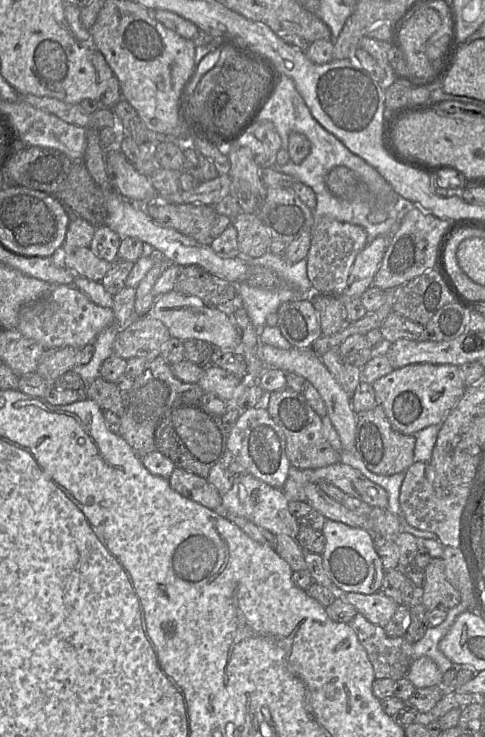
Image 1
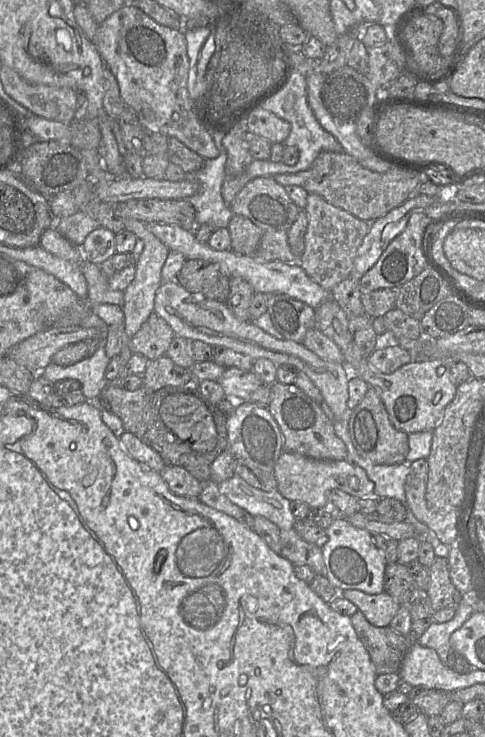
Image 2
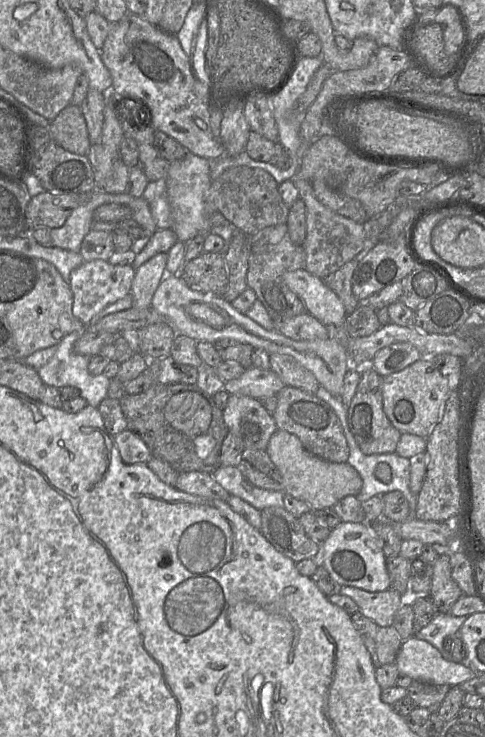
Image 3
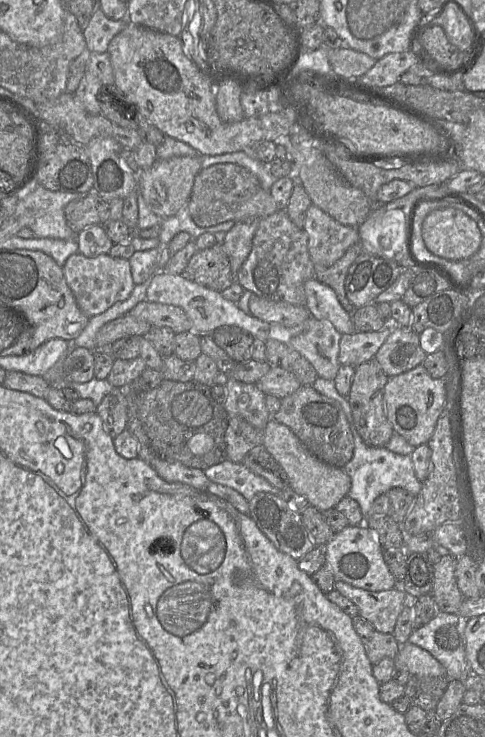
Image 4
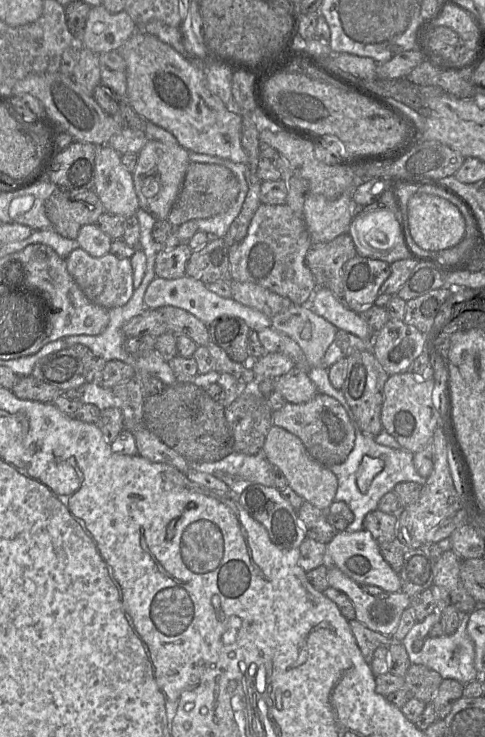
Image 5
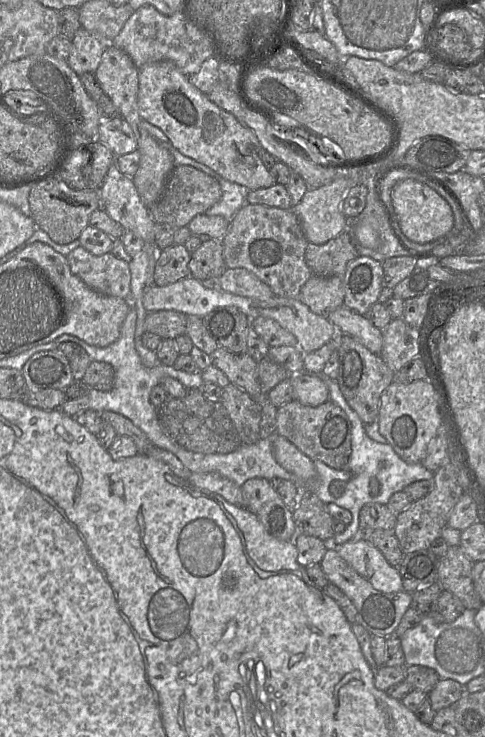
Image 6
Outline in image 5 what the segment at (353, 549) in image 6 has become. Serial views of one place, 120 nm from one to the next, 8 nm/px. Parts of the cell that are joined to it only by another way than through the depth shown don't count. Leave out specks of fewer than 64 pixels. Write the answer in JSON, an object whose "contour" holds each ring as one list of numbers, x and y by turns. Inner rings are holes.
{"contour":[[366,529,356,532,337,532,332,540,327,543,327,562,340,569,356,582,377,586,388,592,401,590,399,574,384,560,380,553,379,543]]}

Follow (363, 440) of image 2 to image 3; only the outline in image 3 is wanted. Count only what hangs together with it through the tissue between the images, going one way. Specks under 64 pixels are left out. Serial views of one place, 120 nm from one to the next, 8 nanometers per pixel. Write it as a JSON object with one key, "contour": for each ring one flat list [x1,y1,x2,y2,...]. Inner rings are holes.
{"contour":[[372,367,362,368,355,395,347,408,349,430,365,455,394,453,402,434,393,427,383,411,382,378]]}

